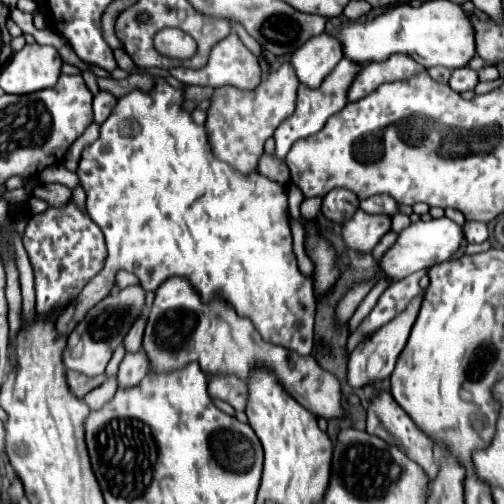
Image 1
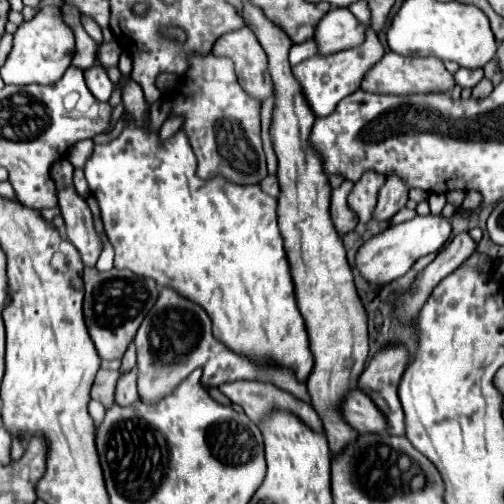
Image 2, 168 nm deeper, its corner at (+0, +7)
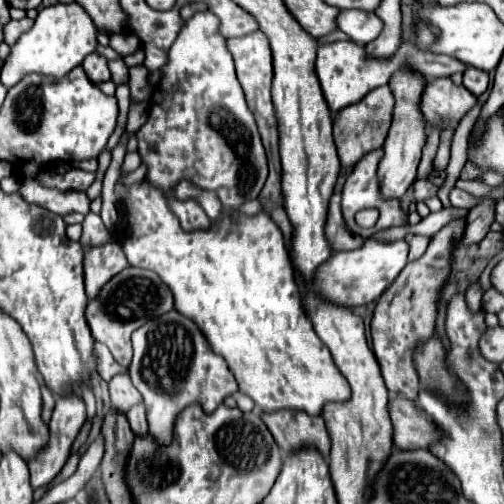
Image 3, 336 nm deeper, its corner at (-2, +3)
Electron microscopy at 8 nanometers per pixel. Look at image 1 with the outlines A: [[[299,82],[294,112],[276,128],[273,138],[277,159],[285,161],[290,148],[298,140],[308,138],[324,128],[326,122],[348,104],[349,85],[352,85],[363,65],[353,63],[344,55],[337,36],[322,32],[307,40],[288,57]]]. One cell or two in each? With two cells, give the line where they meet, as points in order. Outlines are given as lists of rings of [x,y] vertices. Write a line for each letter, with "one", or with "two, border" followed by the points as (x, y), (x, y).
A: two, border (344, 56), (323, 78), (318, 87), (309, 87), (299, 83)

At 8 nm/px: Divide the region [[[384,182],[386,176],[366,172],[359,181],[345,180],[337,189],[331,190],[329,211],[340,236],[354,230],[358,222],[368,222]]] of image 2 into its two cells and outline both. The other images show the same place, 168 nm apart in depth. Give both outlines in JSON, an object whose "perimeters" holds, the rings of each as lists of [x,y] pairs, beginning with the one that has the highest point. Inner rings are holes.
{"perimeters":[[[[366,172],[359,181],[354,182],[353,189],[348,196],[348,205],[355,210],[359,222],[366,223],[371,218],[377,204],[378,192],[384,186],[386,176],[380,173]]],[[[345,180],[337,189],[331,190],[329,211],[334,228],[340,236],[354,230],[359,222],[355,210],[348,205],[348,196],[350,196],[353,185],[352,181]]]]}

